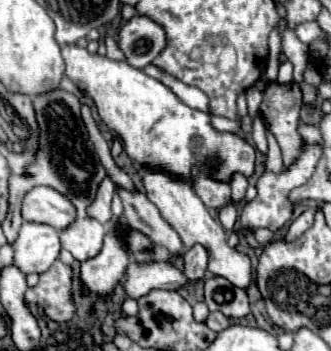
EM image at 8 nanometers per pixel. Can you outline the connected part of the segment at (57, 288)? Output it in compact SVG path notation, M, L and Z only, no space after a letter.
M59 259L53 261L49 271L41 273L39 283L27 289L25 303L39 305L55 323L71 321L75 315L73 269Z

